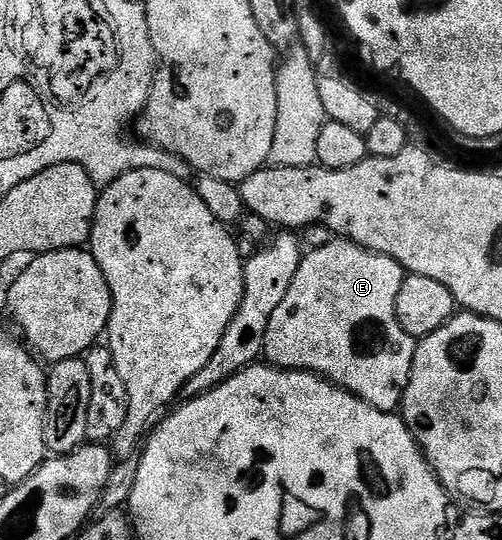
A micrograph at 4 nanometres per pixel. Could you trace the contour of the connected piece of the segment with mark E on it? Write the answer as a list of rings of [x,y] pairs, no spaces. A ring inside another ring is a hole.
[[[335,237],[328,245],[309,250],[300,260],[298,273],[294,273],[294,281],[286,289],[286,297],[274,309],[274,317],[270,317],[263,358],[284,371],[312,371],[374,405],[374,409],[399,412],[417,344],[398,325],[398,289],[402,289],[405,274],[404,267],[394,257],[371,251],[349,239]]]

